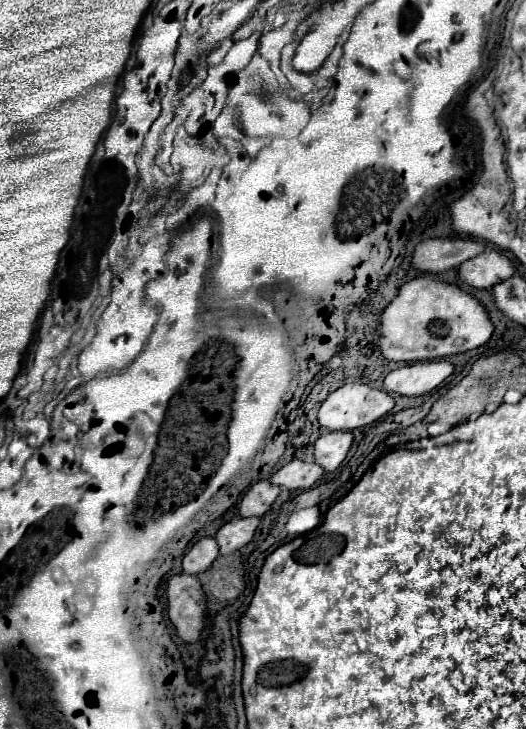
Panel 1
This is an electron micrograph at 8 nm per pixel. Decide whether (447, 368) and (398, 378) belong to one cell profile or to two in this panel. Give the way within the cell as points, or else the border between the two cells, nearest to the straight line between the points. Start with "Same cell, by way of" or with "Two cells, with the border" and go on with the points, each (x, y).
Same cell, by way of (422, 373)

